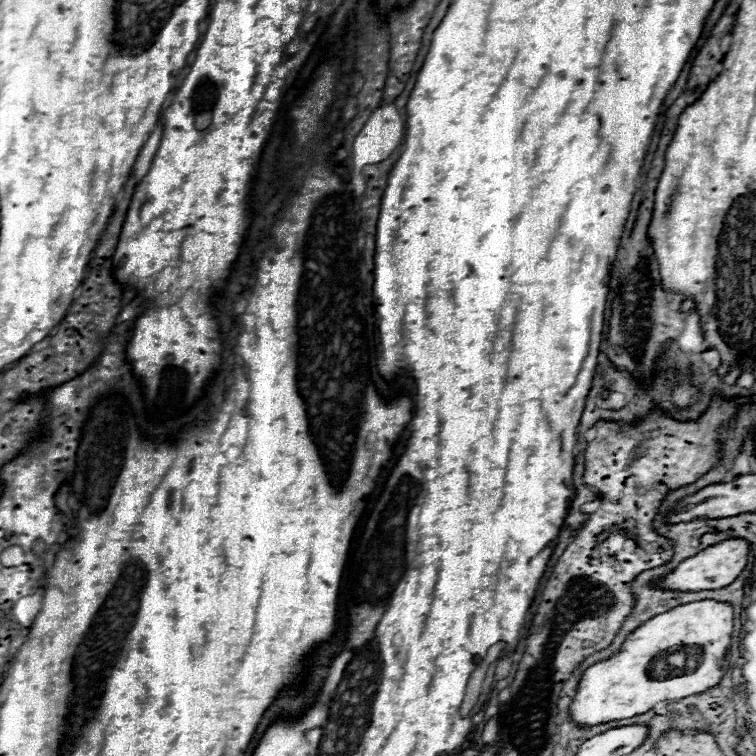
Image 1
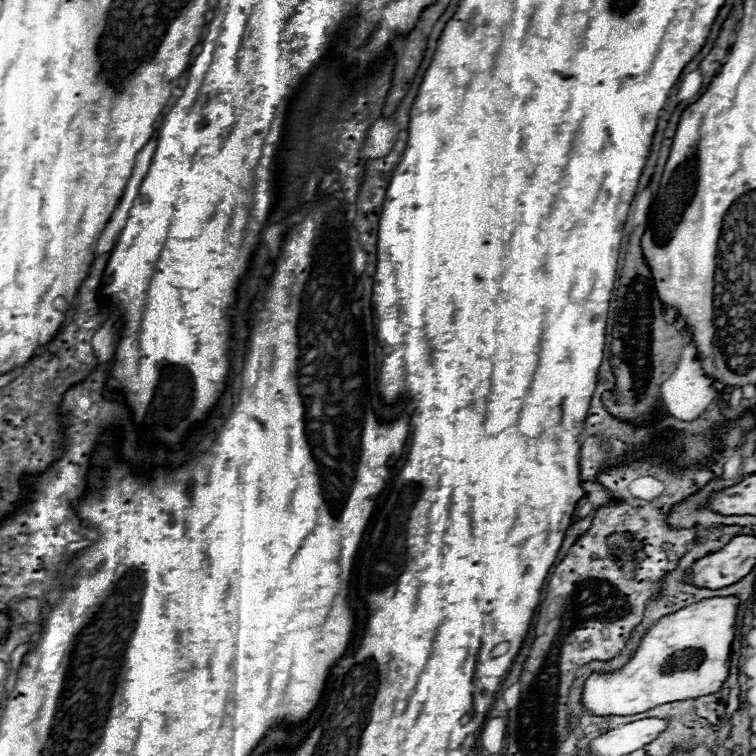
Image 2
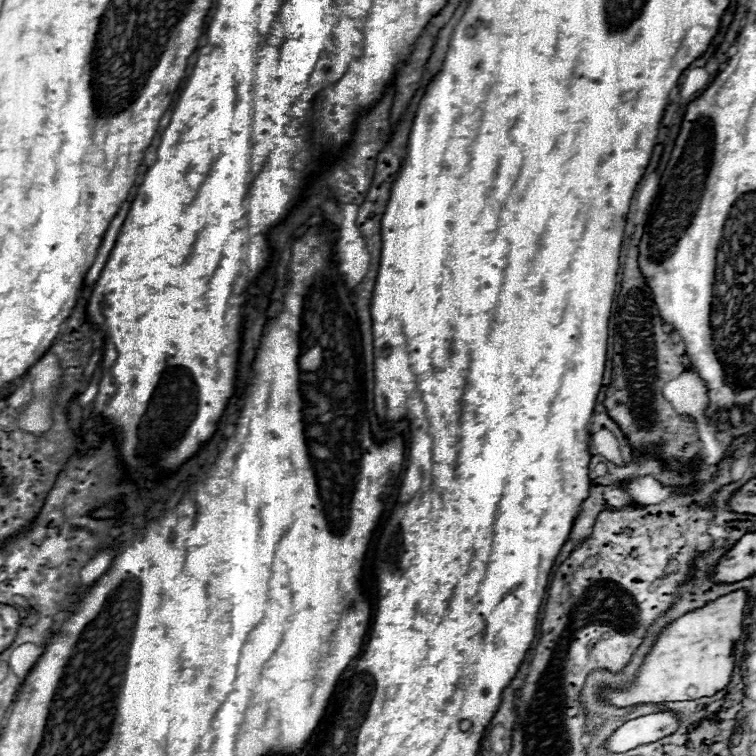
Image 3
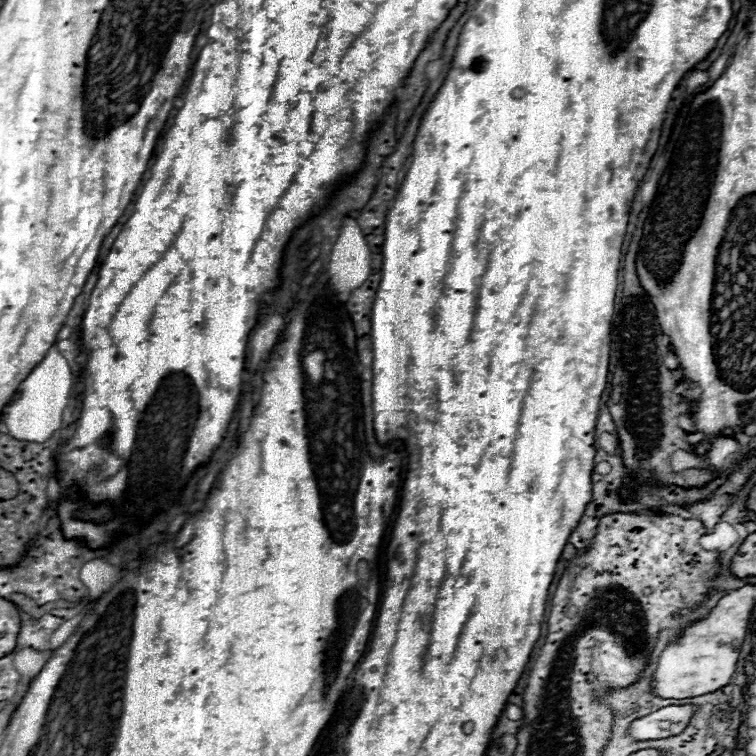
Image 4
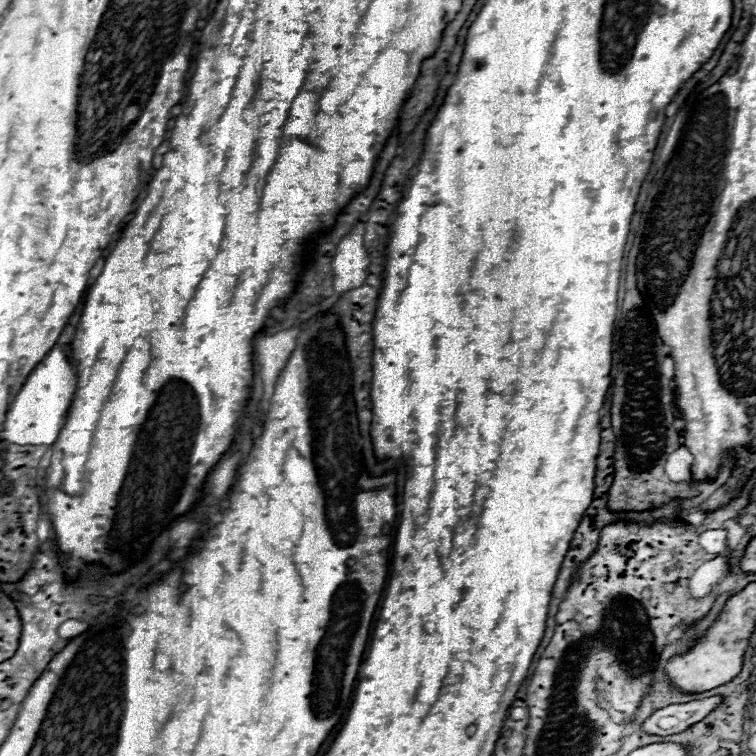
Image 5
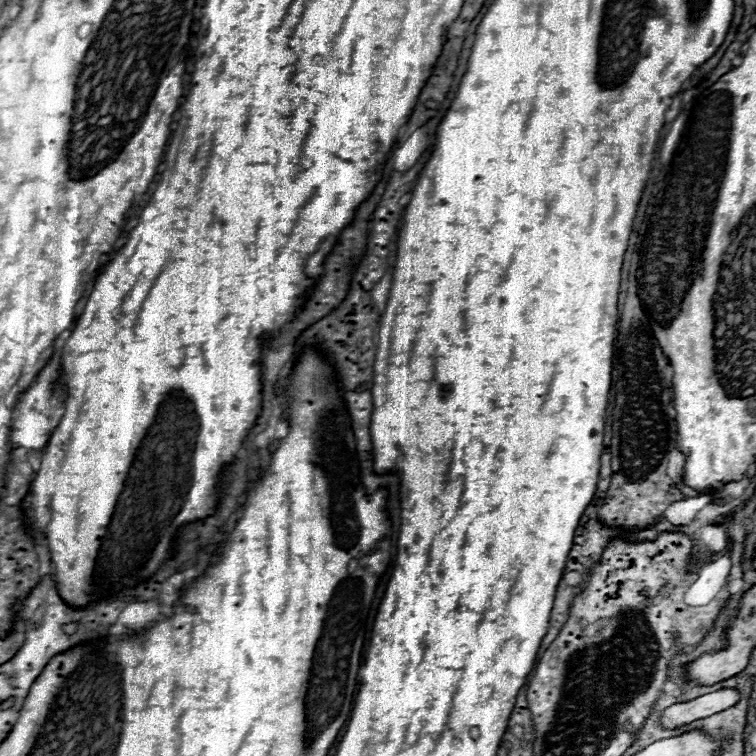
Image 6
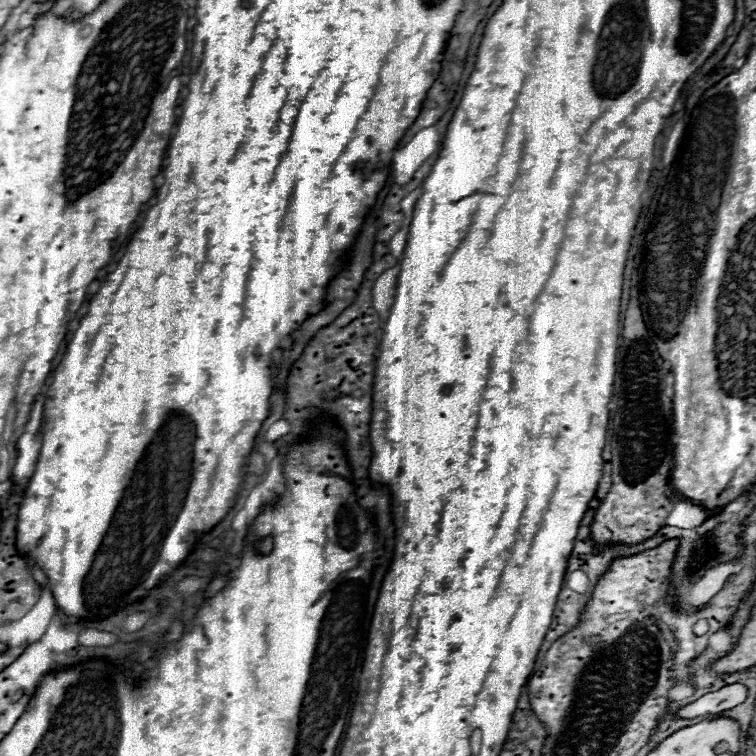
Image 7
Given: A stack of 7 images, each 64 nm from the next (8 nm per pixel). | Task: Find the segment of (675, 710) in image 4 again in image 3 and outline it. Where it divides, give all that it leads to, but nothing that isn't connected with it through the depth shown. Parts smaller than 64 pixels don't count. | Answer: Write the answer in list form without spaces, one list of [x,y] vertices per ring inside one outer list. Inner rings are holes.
[[[672,710],[640,716],[620,726],[608,740],[608,748],[612,752],[626,752],[640,744],[656,742],[664,736],[670,736],[676,730],[678,730],[678,716]]]

